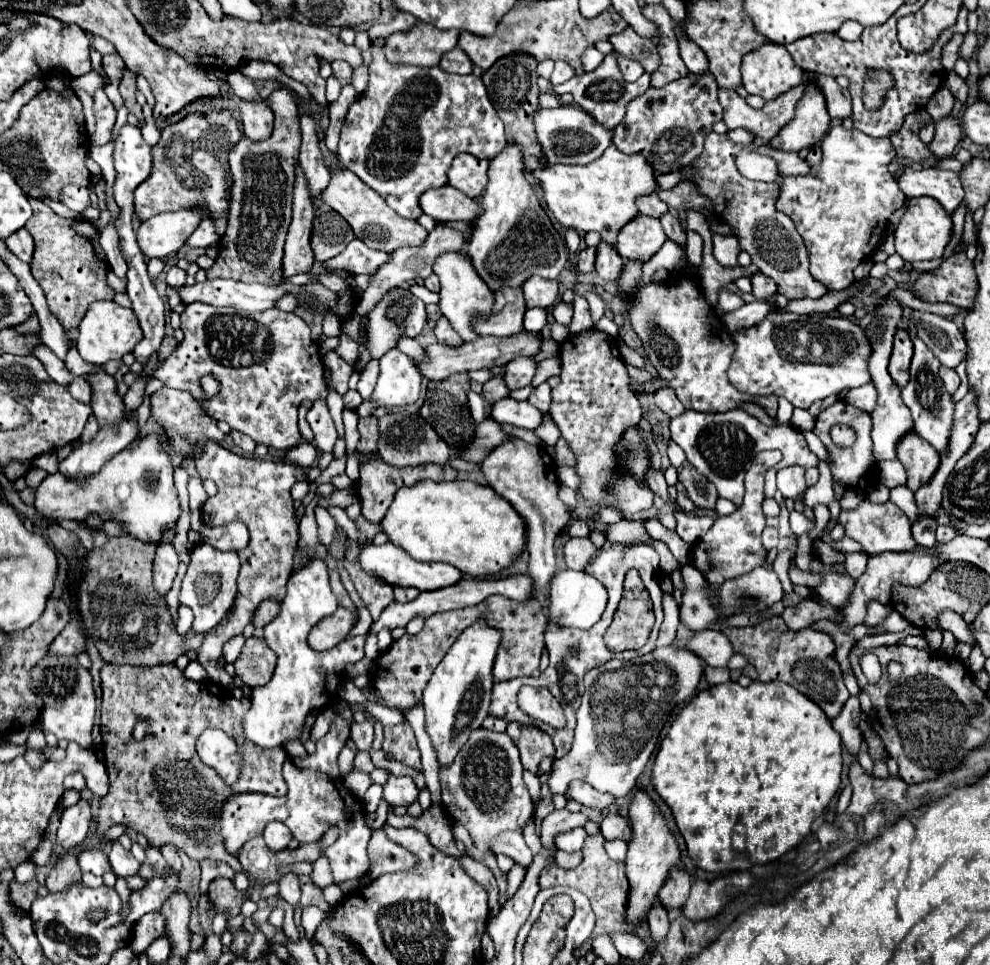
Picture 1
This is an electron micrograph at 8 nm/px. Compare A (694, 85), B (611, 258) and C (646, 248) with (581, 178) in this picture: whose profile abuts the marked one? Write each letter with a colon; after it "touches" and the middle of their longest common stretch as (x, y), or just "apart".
A: touches (635, 154)
B: touches (608, 242)
C: touches (623, 227)

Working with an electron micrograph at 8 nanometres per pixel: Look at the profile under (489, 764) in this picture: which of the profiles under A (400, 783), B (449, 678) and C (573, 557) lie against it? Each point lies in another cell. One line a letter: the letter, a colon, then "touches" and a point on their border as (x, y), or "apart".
A: apart
B: touches (460, 747)
C: apart

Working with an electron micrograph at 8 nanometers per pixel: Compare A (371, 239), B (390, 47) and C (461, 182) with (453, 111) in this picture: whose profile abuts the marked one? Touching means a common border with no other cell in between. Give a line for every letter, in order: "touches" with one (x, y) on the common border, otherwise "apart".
A: touches (378, 194)
B: touches (402, 63)
C: touches (458, 154)

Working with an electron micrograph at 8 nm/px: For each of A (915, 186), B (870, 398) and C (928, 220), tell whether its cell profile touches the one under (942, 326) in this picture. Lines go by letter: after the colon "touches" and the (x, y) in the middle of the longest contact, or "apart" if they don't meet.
A: apart
B: apart
C: apart

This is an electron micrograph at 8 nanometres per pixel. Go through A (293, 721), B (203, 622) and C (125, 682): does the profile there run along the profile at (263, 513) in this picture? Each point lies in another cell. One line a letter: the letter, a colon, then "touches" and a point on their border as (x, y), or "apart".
A: touches (286, 584)
B: touches (237, 580)
C: touches (218, 683)

